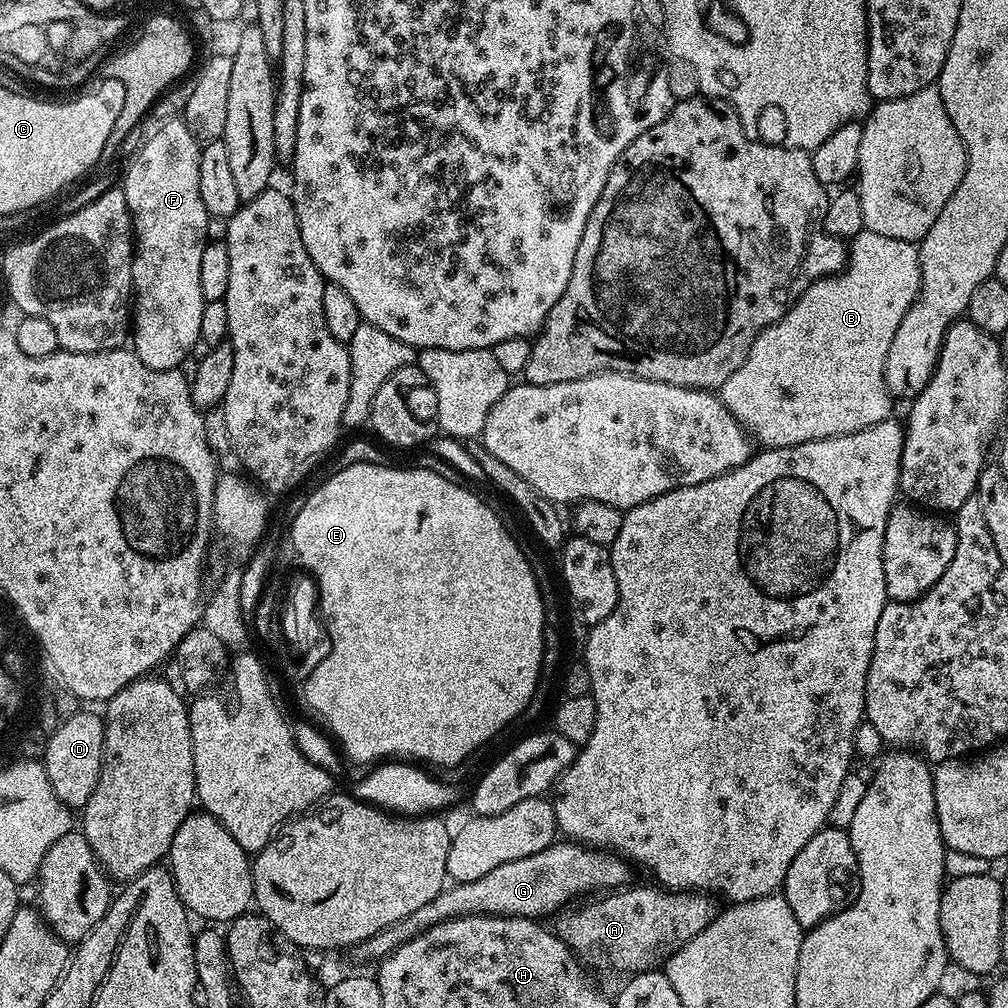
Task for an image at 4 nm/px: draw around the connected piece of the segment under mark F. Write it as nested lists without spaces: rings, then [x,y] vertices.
[[[183,119],[168,120],[144,145],[132,160],[122,187],[128,213],[132,216],[134,251],[132,254],[132,294],[134,307],[130,320],[134,327],[130,332],[130,344],[137,358],[150,370],[180,368],[192,347],[201,343],[200,329],[205,306],[202,294],[200,265],[202,250],[209,243],[206,234],[208,211],[202,206],[202,190],[198,190],[198,166],[201,141],[188,129]]]

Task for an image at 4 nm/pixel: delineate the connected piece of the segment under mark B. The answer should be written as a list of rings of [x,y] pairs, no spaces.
[[[862,231],[853,236],[848,248],[848,262],[844,269],[831,276],[823,276],[816,280],[794,302],[792,309],[788,311],[778,322],[774,322],[768,328],[763,328],[754,338],[754,346],[750,346],[750,354],[746,354],[746,362],[726,378],[724,387],[719,389],[718,395],[723,400],[726,410],[734,414],[734,418],[744,427],[745,432],[753,441],[761,440],[765,449],[789,448],[802,442],[814,442],[822,438],[834,438],[842,434],[854,434],[858,430],[866,430],[878,422],[889,419],[893,415],[892,404],[894,398],[888,392],[884,371],[886,370],[886,354],[890,354],[890,342],[894,342],[894,333],[898,331],[898,325],[906,310],[916,301],[920,293],[920,249],[910,241],[899,241],[898,238],[888,238],[883,234],[870,231]]]

